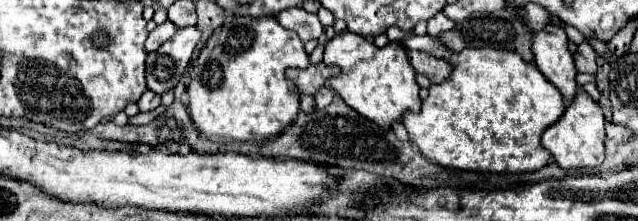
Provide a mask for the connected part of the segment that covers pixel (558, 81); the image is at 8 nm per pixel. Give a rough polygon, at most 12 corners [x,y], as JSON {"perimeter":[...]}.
{"perimeter":[[557,24],[533,32],[541,74],[567,102],[577,94],[577,70]]}

